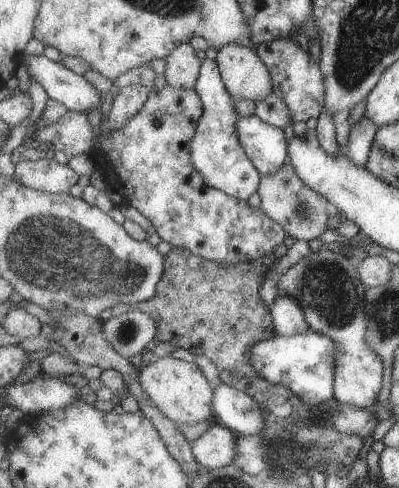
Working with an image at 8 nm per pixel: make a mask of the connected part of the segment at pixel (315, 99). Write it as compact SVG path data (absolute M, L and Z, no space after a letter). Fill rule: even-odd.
M276 39L272 42L260 43L257 46L257 53L265 61L265 65L272 72L274 81L274 94L280 95L285 103L289 104L292 121L309 121L319 118L322 108L322 93L325 83L320 63L315 63L307 51L302 51L297 41L291 39Z

